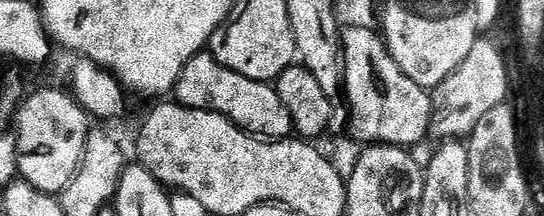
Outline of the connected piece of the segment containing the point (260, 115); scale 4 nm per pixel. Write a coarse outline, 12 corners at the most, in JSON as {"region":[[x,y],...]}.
{"region":[[197,53],[172,93],[263,139],[295,132],[277,88]]}

